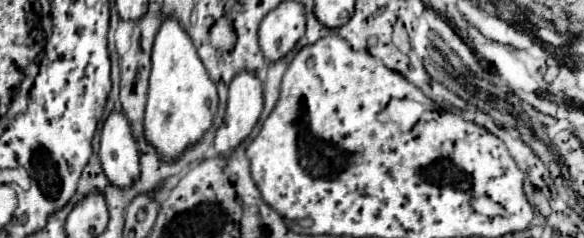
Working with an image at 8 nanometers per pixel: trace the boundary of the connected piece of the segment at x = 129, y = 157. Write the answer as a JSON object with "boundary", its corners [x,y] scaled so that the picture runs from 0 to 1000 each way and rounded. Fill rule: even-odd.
{"boundary":[[[190,479],[173,546],[173,697],[187,765],[221,790],[238,748],[238,639],[211,479]]]}

